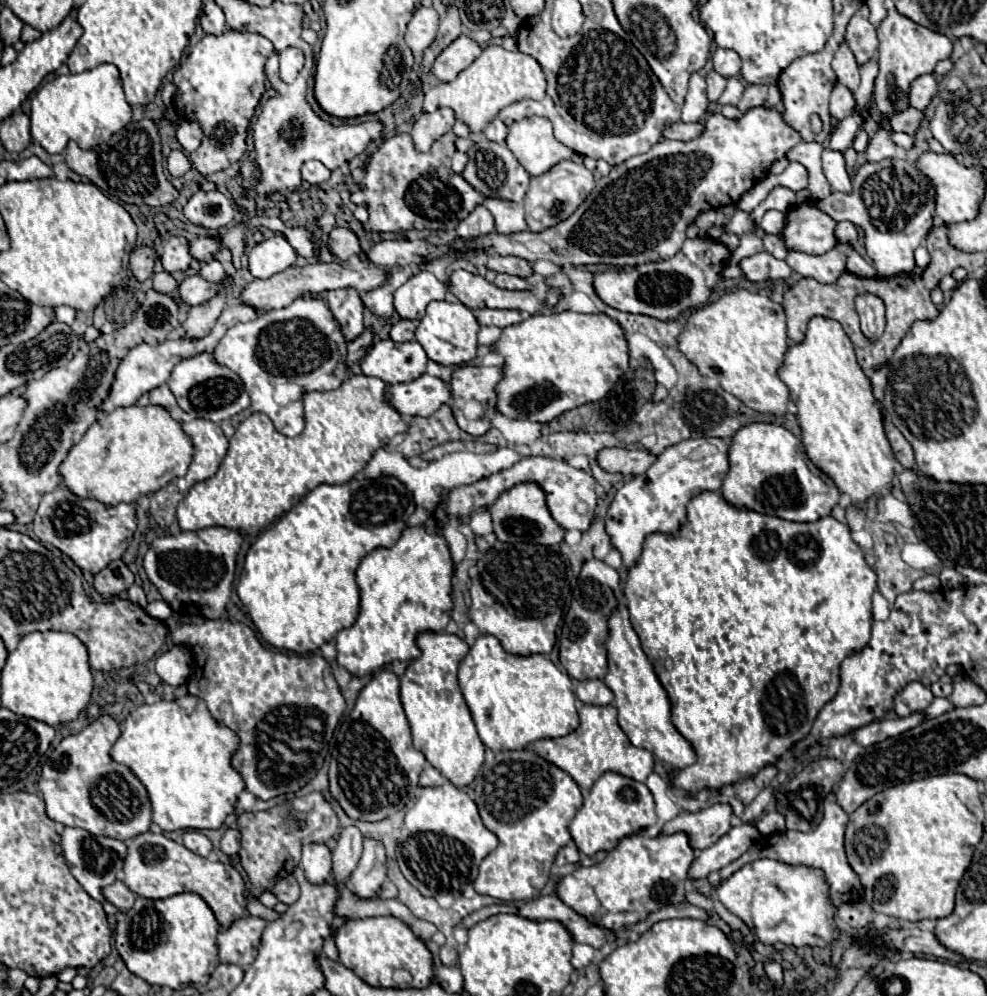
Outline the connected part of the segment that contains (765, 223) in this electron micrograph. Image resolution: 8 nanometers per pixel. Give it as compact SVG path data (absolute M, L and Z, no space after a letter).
M767 211L765 217L761 219L761 227L763 227L765 233L779 235L781 227L785 227L785 213L781 213L781 211Z

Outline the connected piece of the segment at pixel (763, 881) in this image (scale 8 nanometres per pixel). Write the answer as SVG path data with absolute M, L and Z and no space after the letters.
M757 859L753 863L743 865L729 879L713 887L711 897L717 897L727 907L727 911L737 915L749 929L753 929L757 939L765 945L781 941L785 945L795 945L795 947L805 947L805 945L825 947L839 935L839 929L835 925L835 907L829 901L823 873L811 867L791 867L773 859Z

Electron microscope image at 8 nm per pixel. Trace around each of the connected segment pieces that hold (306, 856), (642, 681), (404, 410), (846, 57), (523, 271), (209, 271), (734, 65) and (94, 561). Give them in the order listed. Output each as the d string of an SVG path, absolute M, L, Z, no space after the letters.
M311 843L303 847L303 857L301 865L305 869L305 877L311 883L323 883L331 877L333 873L333 863L331 863L331 851L323 843Z
M621 603L609 619L609 639L605 647L609 653L609 673L605 677L605 683L615 693L619 725L627 733L629 741L635 747L651 751L667 769L683 769L687 765L693 765L697 755L691 743L671 723L671 705L667 691L659 683L651 661L641 649L639 637L629 623L629 613L625 603Z
M423 373L409 383L387 385L385 399L401 415L429 417L433 415L433 411L437 411L443 403L451 399L451 393L439 377Z
M841 43L839 51L835 53L831 67L833 67L839 83L843 83L849 89L859 87L859 67L857 67L857 61L855 61L851 49L845 43Z
M491 255L487 261L487 269L493 269L495 273L509 273L509 275L519 275L527 277L533 273L531 265L521 259L521 257L501 257L501 255Z
M211 259L207 263L201 265L201 277L205 277L207 281L221 281L225 277L223 265L217 259Z
M717 47L713 53L713 67L723 77L735 77L741 71L741 59L733 49Z
M59 485L51 493L47 493L37 509L33 519L33 533L43 543L51 543L61 553L69 555L73 563L91 575L99 573L111 561L121 559L127 545L133 539L137 529L135 509L127 503L119 503L117 507L105 507L93 499L79 499L69 489Z

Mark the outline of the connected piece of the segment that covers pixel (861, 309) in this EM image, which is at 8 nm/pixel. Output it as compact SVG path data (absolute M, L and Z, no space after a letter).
M857 295L855 299L855 309L861 319L861 331L863 335L873 343L883 335L885 329L885 305L881 297L877 295Z

